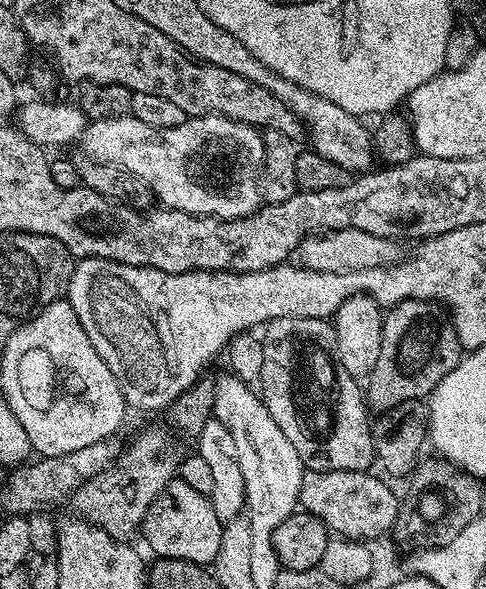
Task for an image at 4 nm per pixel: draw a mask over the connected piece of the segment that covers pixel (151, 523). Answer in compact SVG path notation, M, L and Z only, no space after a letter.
M179 478L169 482L158 494L158 498L146 510L142 525L142 537L160 558L178 558L195 564L211 565L216 555L222 550L222 534L225 521L214 514L214 506L209 497L198 494L186 486Z

